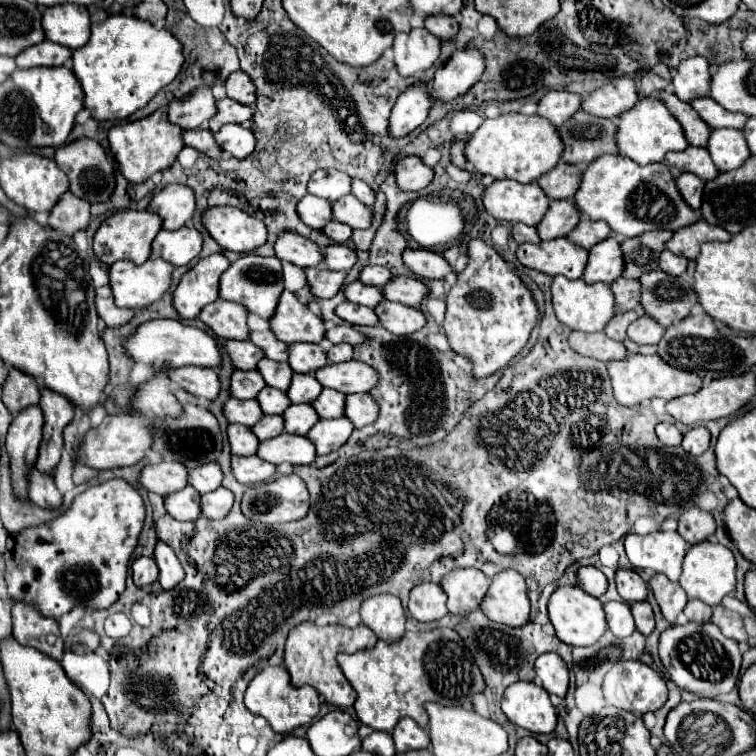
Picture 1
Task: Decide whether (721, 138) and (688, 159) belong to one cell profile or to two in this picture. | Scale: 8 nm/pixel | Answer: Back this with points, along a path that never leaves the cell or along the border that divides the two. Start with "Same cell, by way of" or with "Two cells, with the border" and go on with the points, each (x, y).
Two cells, with the border (707, 148), (709, 154), (711, 155), (711, 158), (713, 159), (713, 162), (715, 163), (715, 166), (720, 170), (720, 173)

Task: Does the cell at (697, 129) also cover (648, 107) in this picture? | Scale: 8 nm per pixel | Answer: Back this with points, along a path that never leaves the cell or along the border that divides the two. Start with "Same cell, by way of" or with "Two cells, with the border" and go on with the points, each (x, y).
Two cells, with the border (656, 95), (667, 105), (667, 108), (675, 115), (675, 118), (679, 119), (690, 145)

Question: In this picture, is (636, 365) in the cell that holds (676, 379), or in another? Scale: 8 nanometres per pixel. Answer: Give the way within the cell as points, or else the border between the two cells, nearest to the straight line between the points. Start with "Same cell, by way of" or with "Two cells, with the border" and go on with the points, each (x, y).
Same cell, by way of (656, 370)

